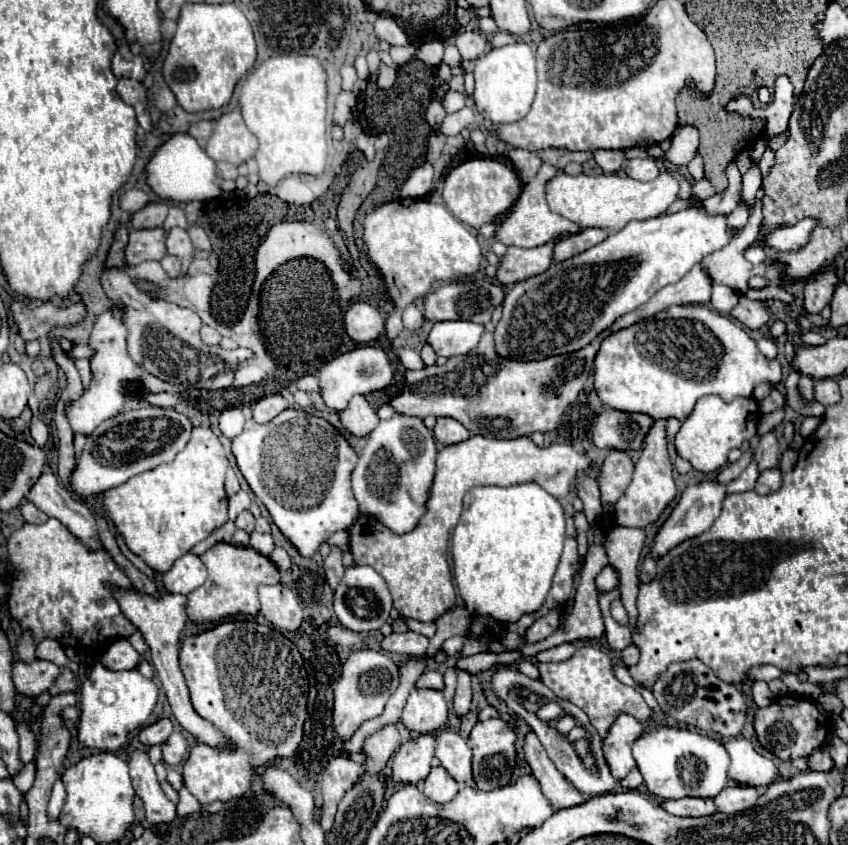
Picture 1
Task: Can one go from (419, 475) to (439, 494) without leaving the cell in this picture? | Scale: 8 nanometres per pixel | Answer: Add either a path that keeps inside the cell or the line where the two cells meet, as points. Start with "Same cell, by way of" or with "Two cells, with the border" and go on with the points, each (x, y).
Two cells, with the border (402, 534), (413, 530), (425, 512), (426, 500), (428, 499), (434, 479), (435, 461), (439, 448)

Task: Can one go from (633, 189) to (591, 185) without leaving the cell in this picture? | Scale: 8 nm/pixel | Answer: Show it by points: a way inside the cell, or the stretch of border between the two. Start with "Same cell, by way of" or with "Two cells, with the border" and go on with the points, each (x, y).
Same cell, by way of (610, 187)

